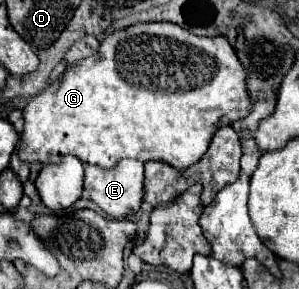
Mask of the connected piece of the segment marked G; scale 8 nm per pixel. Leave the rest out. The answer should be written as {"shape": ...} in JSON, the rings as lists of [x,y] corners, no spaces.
{"shape":[[[138,22],[138,24],[132,24],[132,26],[124,28],[124,30],[116,30],[116,32],[108,34],[104,50],[98,50],[96,54],[78,60],[76,66],[66,68],[66,72],[62,74],[62,80],[58,80],[58,84],[56,82],[48,84],[36,96],[28,98],[26,108],[24,108],[24,130],[20,134],[18,156],[24,162],[38,160],[42,164],[50,164],[50,162],[56,162],[58,156],[72,154],[72,156],[80,158],[82,162],[98,164],[102,168],[112,168],[122,158],[136,158],[140,162],[164,160],[170,166],[174,166],[178,170],[184,170],[184,168],[188,168],[190,164],[198,162],[204,156],[204,152],[206,152],[206,148],[208,148],[208,144],[212,140],[212,134],[216,132],[218,126],[232,124],[234,120],[244,118],[248,114],[248,110],[250,110],[250,96],[246,92],[246,72],[244,72],[240,60],[236,58],[234,48],[228,44],[228,40],[224,36],[202,38],[202,36],[196,36],[196,34],[176,26],[176,24],[170,24],[170,22]]]}

